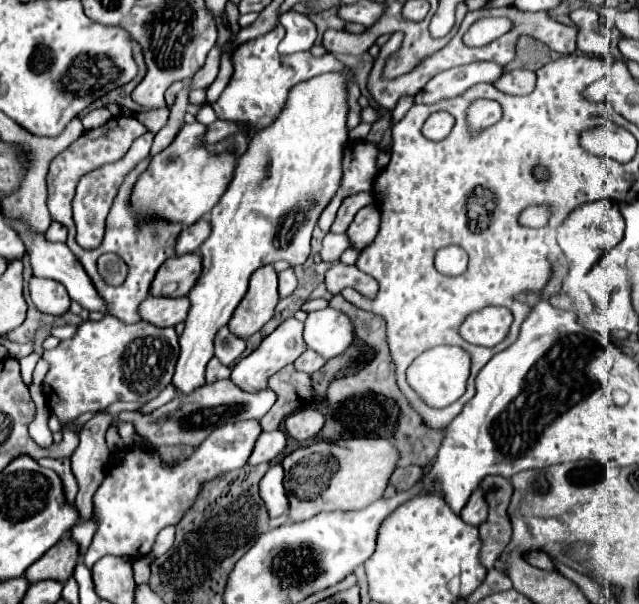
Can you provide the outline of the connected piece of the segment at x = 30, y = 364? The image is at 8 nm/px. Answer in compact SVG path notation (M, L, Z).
M31 352L29 356L25 356L25 358L19 360L19 364L21 364L21 376L23 376L23 380L27 384L31 384L31 374L33 374L33 368L35 368L37 360L39 360L39 354L37 352Z

